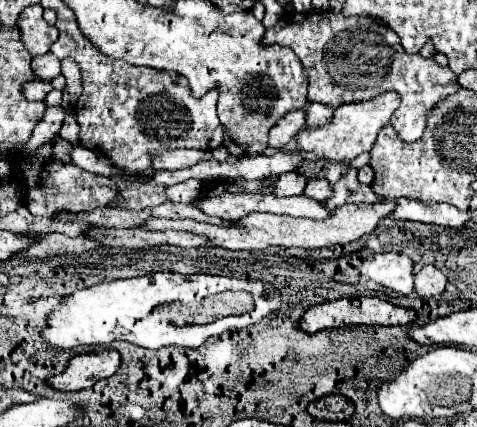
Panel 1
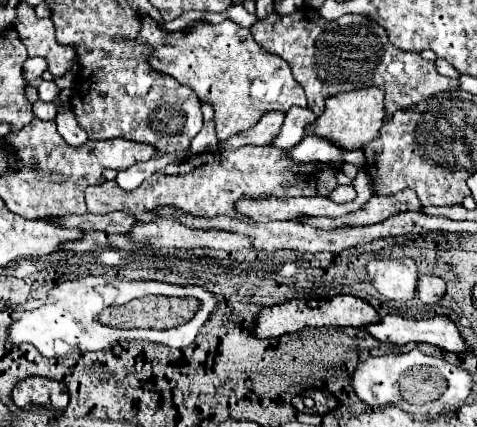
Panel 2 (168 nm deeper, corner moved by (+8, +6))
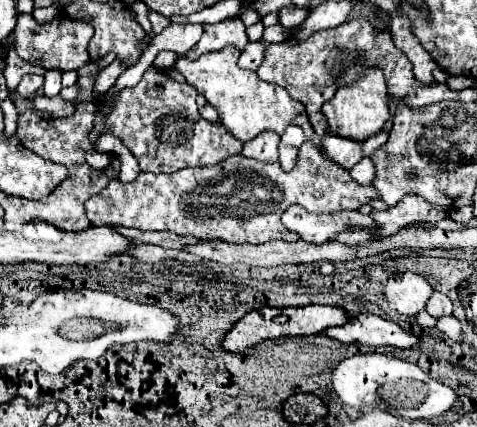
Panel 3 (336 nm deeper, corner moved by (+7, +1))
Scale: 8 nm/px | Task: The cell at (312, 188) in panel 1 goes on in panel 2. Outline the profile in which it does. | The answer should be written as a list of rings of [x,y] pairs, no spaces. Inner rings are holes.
[[[350,184],[350,186],[336,186],[332,192],[330,192],[330,198],[338,204],[348,204],[348,202],[354,202],[356,200],[356,188]]]

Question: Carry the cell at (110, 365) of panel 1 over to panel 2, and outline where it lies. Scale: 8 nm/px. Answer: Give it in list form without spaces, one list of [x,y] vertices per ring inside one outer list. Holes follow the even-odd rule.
[[[30,376],[14,388],[12,398],[18,408],[28,408],[32,404],[42,404],[48,408],[66,408],[68,388],[58,380],[50,380],[44,376]]]

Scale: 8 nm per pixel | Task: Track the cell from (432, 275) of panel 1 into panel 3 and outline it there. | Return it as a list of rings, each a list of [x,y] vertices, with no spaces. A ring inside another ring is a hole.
[[[435,291],[429,301],[427,301],[427,313],[435,319],[439,317],[445,317],[445,315],[451,315],[453,313],[453,305],[451,305],[451,299],[439,291]]]

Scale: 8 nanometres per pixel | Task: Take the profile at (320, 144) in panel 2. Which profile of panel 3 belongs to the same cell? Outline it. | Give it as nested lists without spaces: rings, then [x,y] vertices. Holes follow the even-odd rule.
[[[325,135],[321,139],[323,143],[323,151],[341,167],[351,169],[357,161],[361,161],[363,157],[363,149],[361,143],[353,143],[349,139],[341,139],[337,135]]]

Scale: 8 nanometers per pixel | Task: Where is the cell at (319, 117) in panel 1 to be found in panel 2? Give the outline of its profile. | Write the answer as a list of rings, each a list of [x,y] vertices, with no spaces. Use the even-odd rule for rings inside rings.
[[[292,106],[292,110],[288,110],[288,114],[286,114],[286,120],[284,120],[280,134],[276,136],[276,140],[272,144],[276,148],[282,148],[282,150],[294,148],[296,142],[300,142],[304,138],[304,134],[306,134],[304,128],[312,122],[316,122],[316,114],[312,114],[312,110]]]

